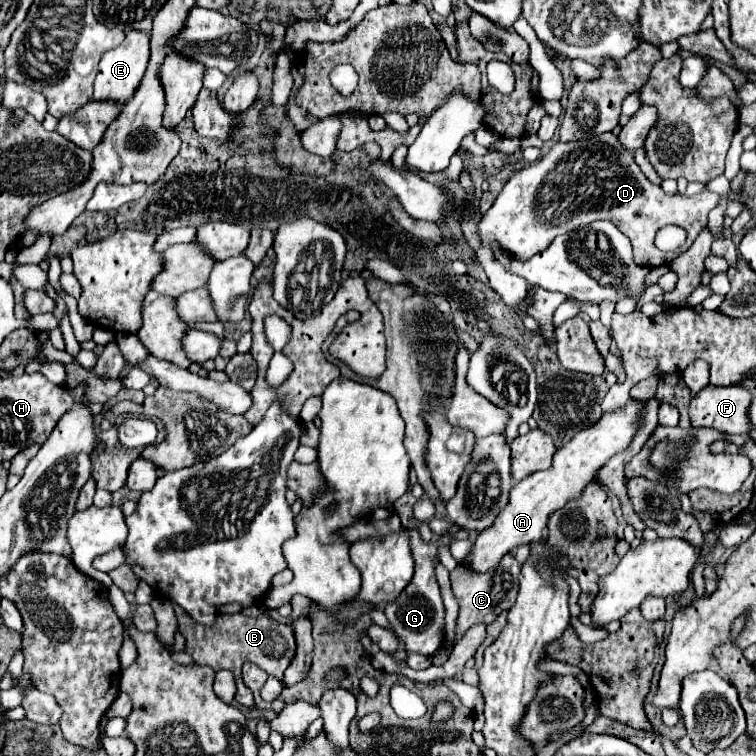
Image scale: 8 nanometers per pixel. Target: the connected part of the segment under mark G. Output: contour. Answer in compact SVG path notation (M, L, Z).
M406 527L406 531L410 537L410 549L412 549L412 559L414 559L414 577L408 583L408 587L400 593L400 597L384 609L384 613L386 613L388 621L392 623L394 631L404 641L406 649L410 649L414 653L422 653L422 655L434 655L442 643L440 631L444 627L444 605L442 605L442 597L440 597L440 587L434 577L434 565L438 561L436 551L440 545L450 545L452 537L444 537L440 541L436 541L436 545L434 545L434 543L424 543L420 539L418 527Z

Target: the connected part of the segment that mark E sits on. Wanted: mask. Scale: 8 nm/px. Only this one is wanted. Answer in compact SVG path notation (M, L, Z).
M128 31L126 39L116 49L110 49L108 53L104 53L104 57L100 59L92 99L94 101L110 99L110 101L126 103L134 95L134 91L138 89L138 85L144 77L148 59L150 59L150 39L148 39L148 35L144 35L142 31Z

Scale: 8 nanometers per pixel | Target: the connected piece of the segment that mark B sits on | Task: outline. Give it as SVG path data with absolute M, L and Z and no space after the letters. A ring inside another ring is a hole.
M180 607L176 609L180 633L186 637L186 653L190 653L198 665L210 665L214 671L218 669L228 669L236 677L236 703L244 707L254 707L252 691L244 685L240 669L244 663L256 663L260 669L264 669L268 675L276 677L278 681L284 679L284 671L290 665L294 653L296 653L296 641L290 625L274 621L268 613L262 613L260 617L246 617L242 613L238 615L218 615L216 623L212 627L198 625L192 621Z

